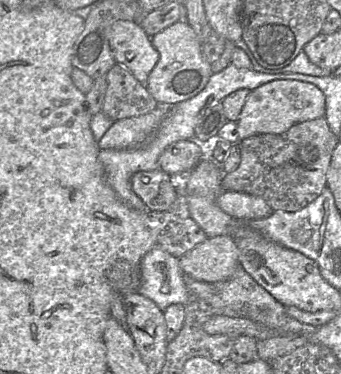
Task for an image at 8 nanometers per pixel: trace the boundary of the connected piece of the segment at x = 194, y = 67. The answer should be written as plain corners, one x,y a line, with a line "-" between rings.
180,20
151,37
153,47
159,53
159,61
148,76
146,88
159,106
172,106
195,97
212,76
210,64
202,53
194,30

